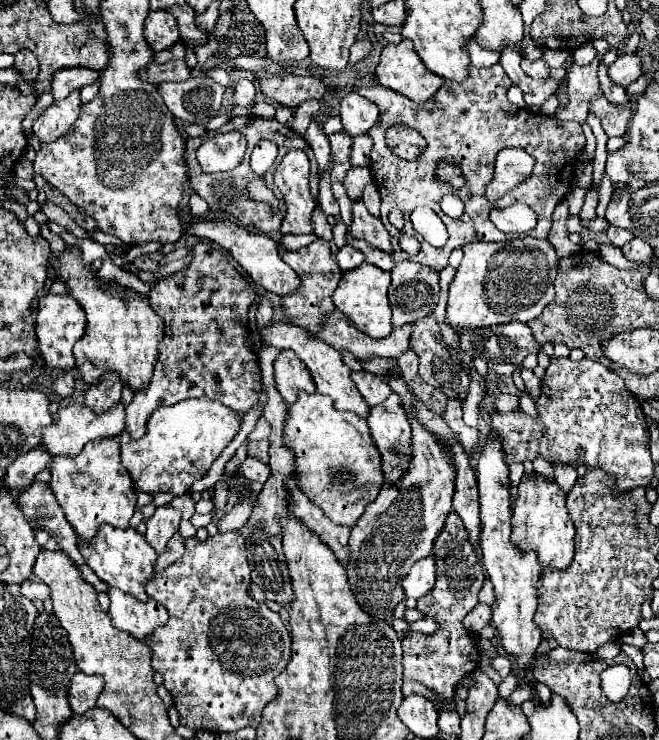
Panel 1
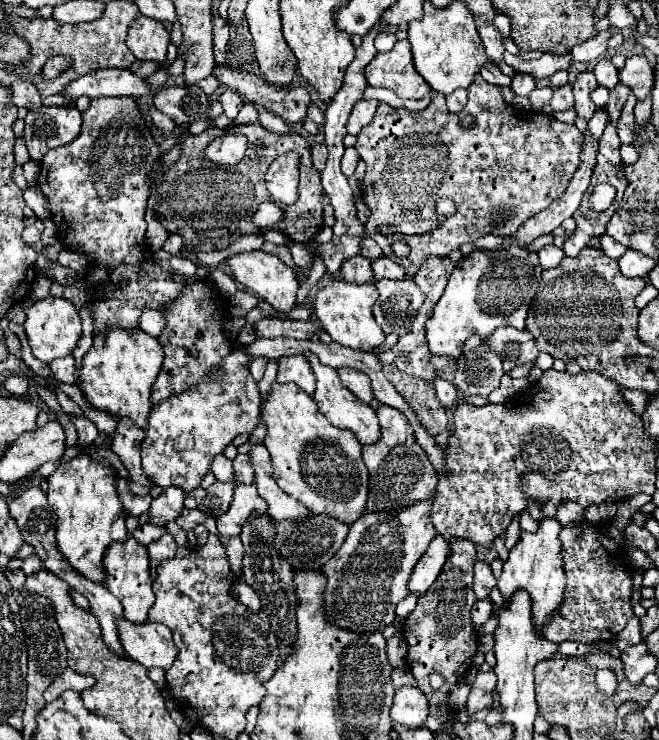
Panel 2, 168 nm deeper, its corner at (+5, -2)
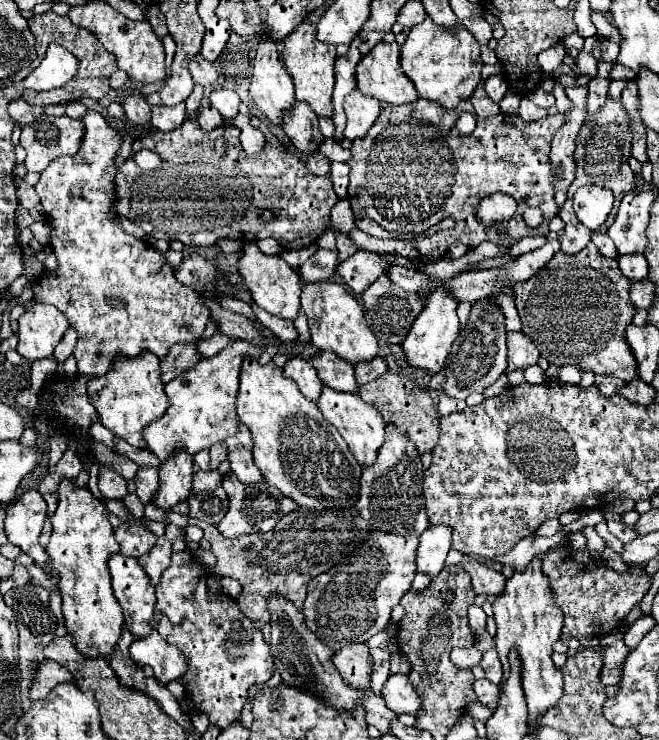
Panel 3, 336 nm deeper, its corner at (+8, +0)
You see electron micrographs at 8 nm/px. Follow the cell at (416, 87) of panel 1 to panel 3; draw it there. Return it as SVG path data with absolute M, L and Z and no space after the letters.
M381 41L357 63L355 79L357 89L363 95L391 105L413 103L419 99L413 83L401 71L399 51L401 47L397 43Z

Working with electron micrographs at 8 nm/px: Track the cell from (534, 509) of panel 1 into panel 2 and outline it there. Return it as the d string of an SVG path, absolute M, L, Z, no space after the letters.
M542 517L536 523L538 523L536 533L520 531L518 543L510 549L510 557L504 561L504 571L502 577L498 579L498 589L504 599L512 597L516 589L526 589L532 597L532 619L536 631L542 631L542 625L550 621L552 611L558 609L562 603L566 577L562 563L562 541L558 537L560 523L554 517Z

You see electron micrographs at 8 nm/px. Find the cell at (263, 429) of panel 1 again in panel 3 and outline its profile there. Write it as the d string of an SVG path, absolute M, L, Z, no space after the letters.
M217 443L217 445L213 445L209 449L209 453L211 453L211 467L209 467L209 471L215 471L219 467L219 463L225 461L225 451L223 449L225 449L223 443Z

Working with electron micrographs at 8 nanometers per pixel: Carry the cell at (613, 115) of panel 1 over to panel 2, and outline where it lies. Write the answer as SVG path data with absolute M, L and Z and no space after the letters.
M632 93L628 101L624 103L618 119L618 137L622 143L634 143L636 141L636 123L634 123L634 105L636 105L636 95Z

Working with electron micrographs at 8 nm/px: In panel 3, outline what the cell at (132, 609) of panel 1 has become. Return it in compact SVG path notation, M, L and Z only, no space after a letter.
M151 631L145 639L133 641L129 653L139 665L151 665L153 675L161 685L169 685L185 675L185 655L177 647L165 643L157 631Z

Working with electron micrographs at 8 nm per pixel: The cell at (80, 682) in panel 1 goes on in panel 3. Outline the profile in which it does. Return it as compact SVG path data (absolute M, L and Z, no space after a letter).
M45 659L45 663L41 663L41 667L37 667L37 675L29 689L29 697L33 701L45 699L45 695L49 695L49 691L63 681L73 681L73 675L59 663Z

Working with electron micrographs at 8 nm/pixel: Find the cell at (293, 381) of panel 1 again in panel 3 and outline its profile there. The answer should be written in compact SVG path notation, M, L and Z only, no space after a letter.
M301 357L289 359L287 365L285 365L285 369L283 369L283 373L285 373L285 377L293 379L293 381L299 385L301 393L303 393L307 399L317 401L317 399L321 397L323 383L321 383L321 379L317 377L317 371L311 367L309 361L305 361L305 359L301 359Z

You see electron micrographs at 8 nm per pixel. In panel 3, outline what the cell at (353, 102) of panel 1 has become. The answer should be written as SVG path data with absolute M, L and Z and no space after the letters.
M355 89L345 97L343 107L345 107L345 115L347 115L347 125L345 125L343 137L353 141L353 139L361 139L367 135L367 131L379 117L381 103L373 97L365 97L359 89Z

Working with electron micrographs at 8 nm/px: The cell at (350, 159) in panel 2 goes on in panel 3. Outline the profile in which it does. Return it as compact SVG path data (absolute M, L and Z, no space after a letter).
M333 163L329 177L333 181L333 191L339 199L347 197L347 185L349 185L349 165L347 163Z

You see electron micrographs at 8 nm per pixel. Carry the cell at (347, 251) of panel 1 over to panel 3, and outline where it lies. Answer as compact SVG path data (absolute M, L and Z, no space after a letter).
M359 249L353 257L349 257L347 261L343 261L337 267L337 273L353 289L353 293L361 295L361 291L365 291L365 287L369 287L369 283L373 283L373 279L385 275L385 271L389 271L389 267L391 267L391 263L381 259L377 253Z

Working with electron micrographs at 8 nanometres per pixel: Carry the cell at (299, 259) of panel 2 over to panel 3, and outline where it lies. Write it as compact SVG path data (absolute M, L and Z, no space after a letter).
M331 281L303 283L301 307L309 319L313 347L333 351L351 365L377 357L377 339L375 339L373 331L367 327L363 309L357 303L357 299L351 293L347 293L347 289L343 285L331 283Z

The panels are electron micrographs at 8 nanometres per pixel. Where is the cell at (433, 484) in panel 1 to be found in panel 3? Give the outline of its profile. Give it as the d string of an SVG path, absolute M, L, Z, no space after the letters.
M371 531L369 539L357 549L357 555L351 555L347 563L331 567L309 583L307 599L303 603L305 625L333 651L343 649L347 643L365 643L375 633L381 633L389 625L393 607L411 589L417 569L417 543L417 535L403 537Z

